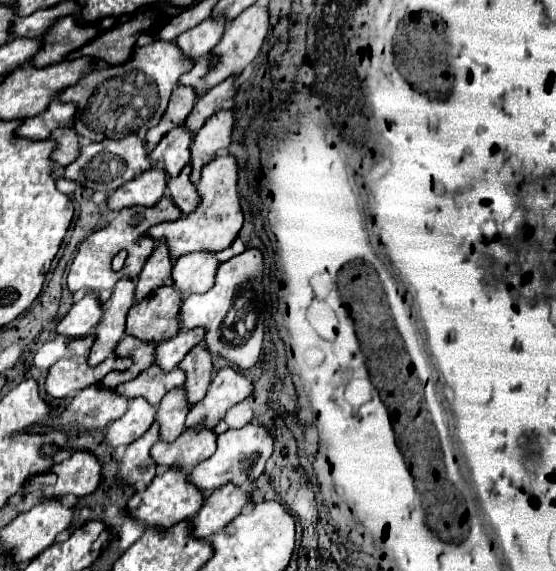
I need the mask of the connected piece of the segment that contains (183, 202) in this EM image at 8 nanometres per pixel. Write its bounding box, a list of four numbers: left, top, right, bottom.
[168,166,200,214]

